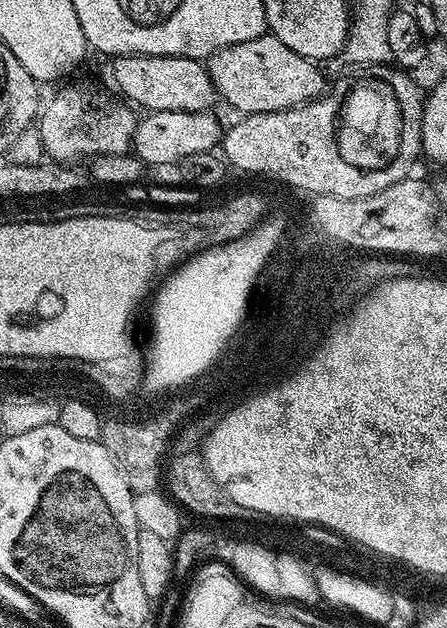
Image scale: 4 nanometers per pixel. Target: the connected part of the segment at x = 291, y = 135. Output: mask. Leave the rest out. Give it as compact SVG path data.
M367 65L358 73L343 73L335 84L328 86L318 99L310 99L308 103L302 103L300 107L290 107L284 111L274 111L273 113L253 113L252 115L243 115L230 128L224 130L221 140L221 155L232 168L239 171L248 171L251 175L272 175L275 179L280 179L283 183L288 183L291 187L296 187L299 191L308 191L311 197L316 195L332 195L342 199L356 199L357 197L369 197L381 189L385 189L391 182L391 139L387 139L387 131L383 131L383 126L389 121L387 115L387 103L399 103L399 115L403 127L409 127L413 133L419 130L419 119L423 116L424 92L415 88L415 83L410 79L408 72L403 69L396 69L391 65Z

